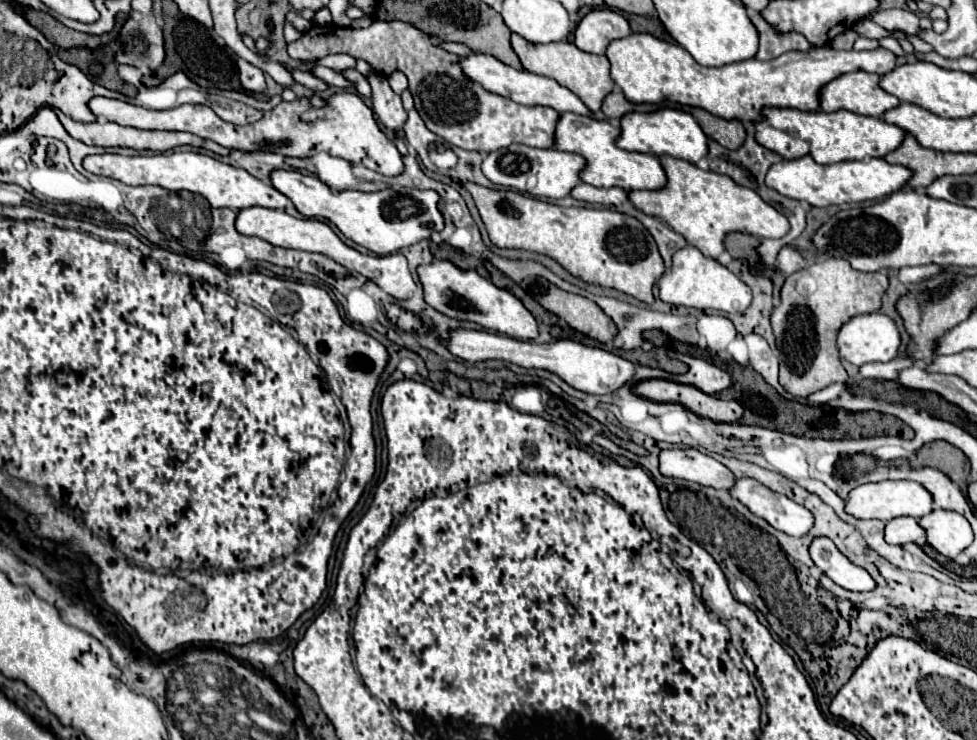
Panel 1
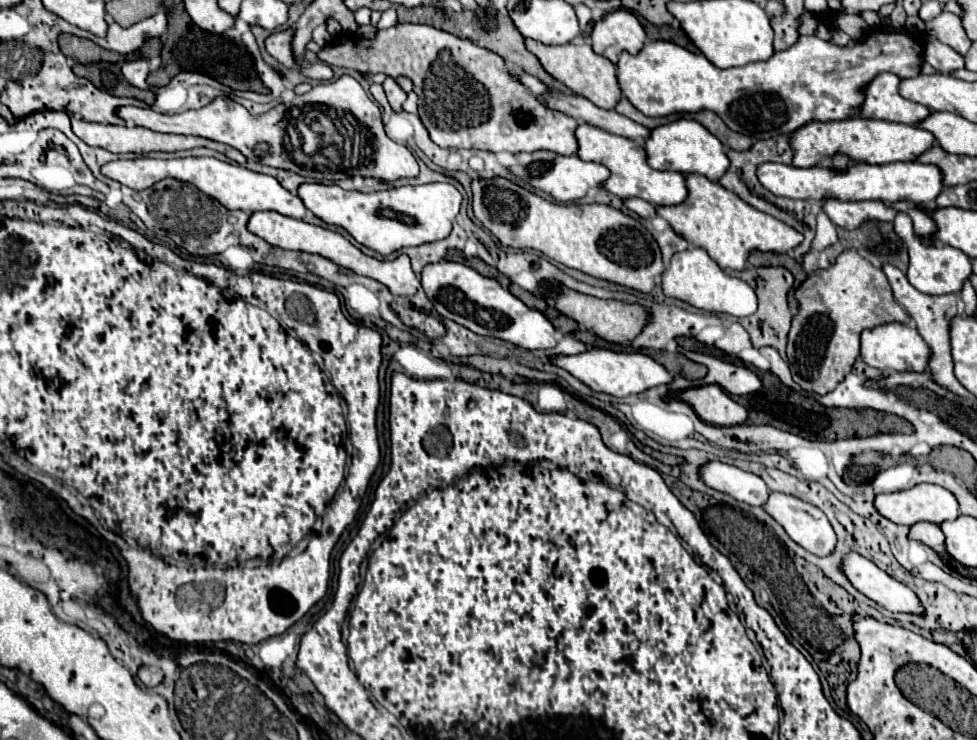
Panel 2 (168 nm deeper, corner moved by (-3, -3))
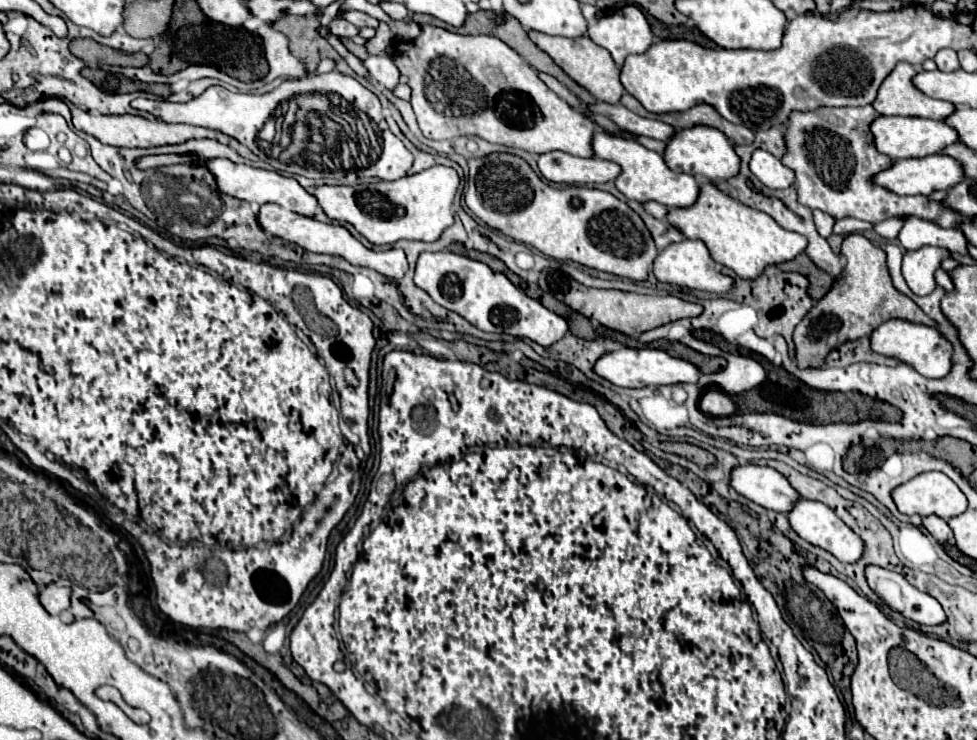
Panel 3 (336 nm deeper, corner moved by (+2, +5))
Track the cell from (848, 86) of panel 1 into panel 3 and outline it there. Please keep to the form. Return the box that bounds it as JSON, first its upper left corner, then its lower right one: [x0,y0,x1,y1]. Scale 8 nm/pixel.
[873,62,955,120]

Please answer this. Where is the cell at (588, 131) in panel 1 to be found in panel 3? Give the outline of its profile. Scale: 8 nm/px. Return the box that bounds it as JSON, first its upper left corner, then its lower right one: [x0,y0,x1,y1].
[593,130,699,208]

